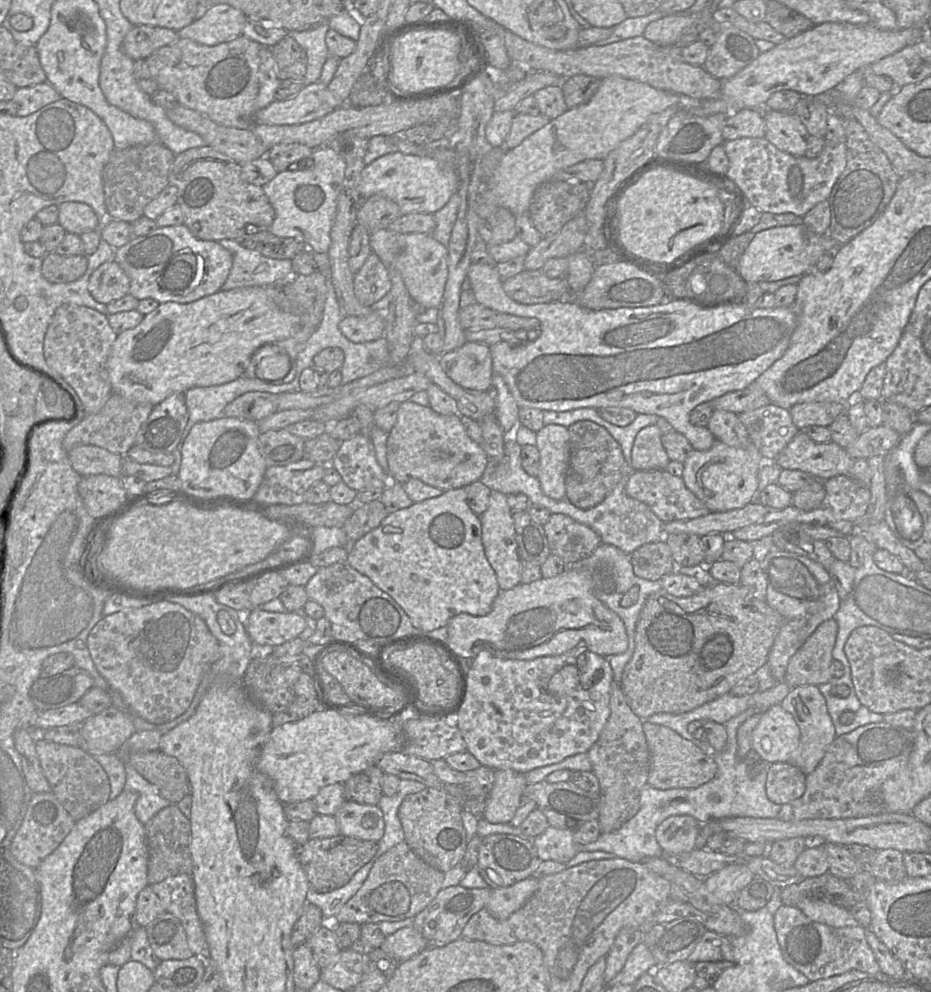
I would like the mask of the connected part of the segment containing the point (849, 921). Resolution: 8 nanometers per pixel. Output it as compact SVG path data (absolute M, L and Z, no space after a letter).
M803 898L796 904L796 907L812 921L830 927L842 928L858 925L846 908L820 899Z

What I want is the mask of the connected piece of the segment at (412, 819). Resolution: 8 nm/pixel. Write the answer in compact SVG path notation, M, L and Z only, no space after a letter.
M429 787L408 795L399 807L405 842L421 859L443 873L461 864L466 852L467 834L461 812L462 806L453 796Z

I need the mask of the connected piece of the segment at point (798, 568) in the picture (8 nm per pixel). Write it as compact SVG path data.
M774 549L766 555L761 567L767 580L766 602L781 616L781 627L766 664L776 681L783 682L790 658L821 623L834 618L842 601L829 571L805 556Z

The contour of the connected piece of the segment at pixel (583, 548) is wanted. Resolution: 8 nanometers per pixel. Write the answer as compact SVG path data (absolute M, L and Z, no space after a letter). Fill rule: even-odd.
M551 514L543 528L551 553L567 566L589 556L602 543L594 530L564 514Z

